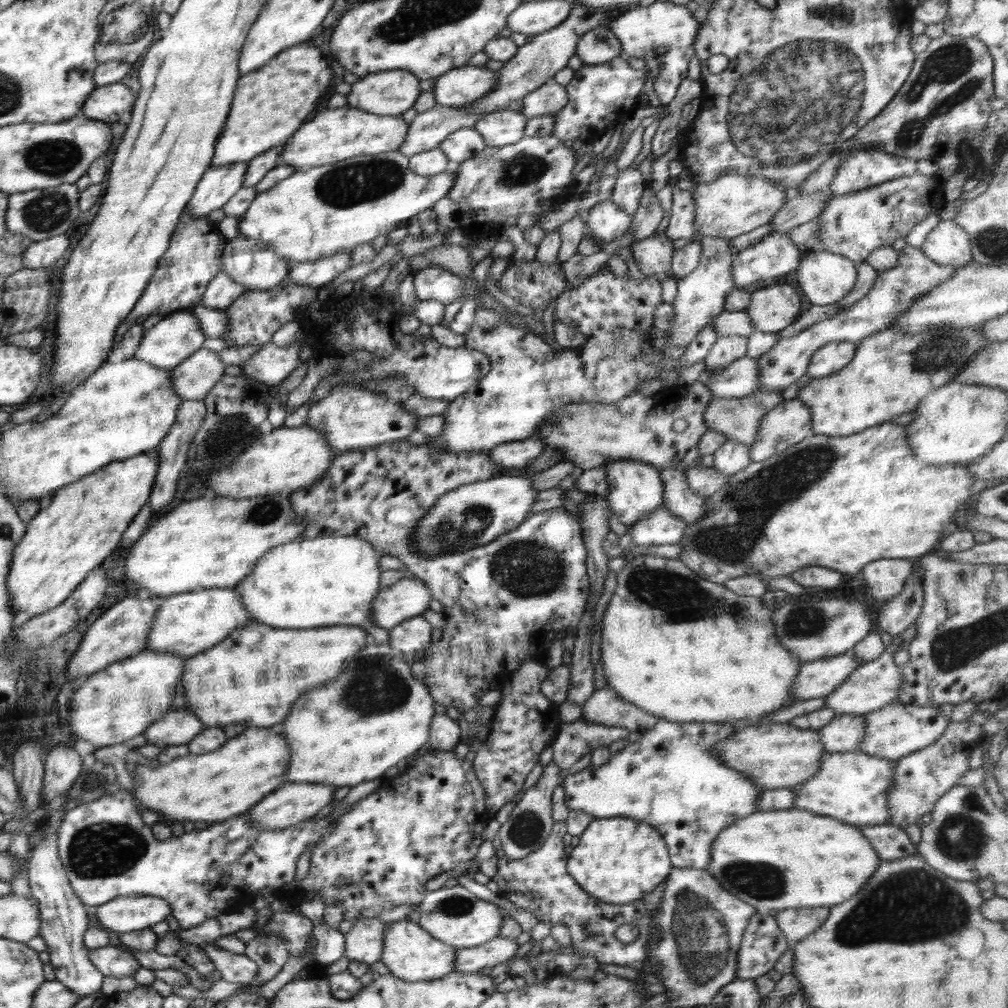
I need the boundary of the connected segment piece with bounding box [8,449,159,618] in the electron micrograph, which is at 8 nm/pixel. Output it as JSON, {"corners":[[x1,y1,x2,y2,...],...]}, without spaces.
{"corners":[[156,449,132,459,111,463,100,471,94,471,93,474,67,484,52,494,44,507,34,515,32,521,28,522,28,531,17,545,16,554,13,555,8,587,18,613,28,612,32,618,53,610,77,590,76,586,86,576,92,574,94,568,98,568,106,560,106,556,112,554,112,550,120,544,120,540,123,540,122,535,128,529,132,518,142,510,144,504,148,503,156,482,158,467,159,450]]}

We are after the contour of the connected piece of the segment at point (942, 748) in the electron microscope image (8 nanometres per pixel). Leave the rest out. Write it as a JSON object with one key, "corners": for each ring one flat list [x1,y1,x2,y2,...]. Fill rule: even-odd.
{"corners":[[950,721,942,736,930,744,902,756,894,766,894,786,888,792,888,812,890,820,886,823,906,830,910,824,916,824,917,818,927,818,936,801,970,770,968,760,976,745,982,744,985,737,982,725,968,721]]}

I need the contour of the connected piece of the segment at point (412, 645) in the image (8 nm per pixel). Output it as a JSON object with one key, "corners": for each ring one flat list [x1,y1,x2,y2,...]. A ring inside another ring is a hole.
{"corners":[[416,615,391,628,388,643,394,650,402,652,424,650,430,646,432,629,422,615]]}

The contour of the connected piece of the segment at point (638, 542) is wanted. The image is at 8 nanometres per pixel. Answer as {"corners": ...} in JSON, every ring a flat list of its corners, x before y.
{"corners":[[663,506,658,508,656,512,649,514,647,518,640,520,636,525,629,527,631,533,632,544,635,544,636,551,643,546,657,546,658,544,676,544,682,540,682,535,689,526,682,518,672,514]]}

